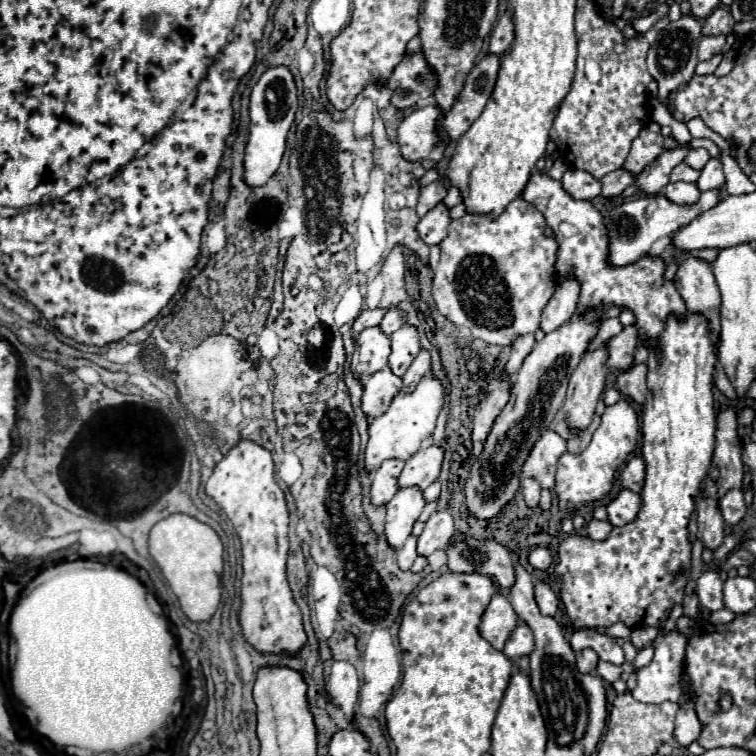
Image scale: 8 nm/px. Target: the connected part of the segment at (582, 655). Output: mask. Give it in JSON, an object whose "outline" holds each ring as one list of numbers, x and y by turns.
{"outline":[[587,648,587,650,583,650,583,652,577,652,577,668,579,668,579,672,581,672,581,674,589,674,591,670,595,670,597,660,599,660,599,656,597,656,597,652,591,650,591,648]]}

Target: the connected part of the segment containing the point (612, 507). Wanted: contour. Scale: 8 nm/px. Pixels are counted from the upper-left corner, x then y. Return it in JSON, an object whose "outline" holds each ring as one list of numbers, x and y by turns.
{"outline":[[625,488,607,504,607,516,613,526,629,524,635,520,635,512,639,512,639,494]]}

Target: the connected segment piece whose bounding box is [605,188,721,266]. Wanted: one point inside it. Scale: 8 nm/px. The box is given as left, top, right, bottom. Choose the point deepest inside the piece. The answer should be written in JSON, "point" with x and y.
{"point":[633,226]}

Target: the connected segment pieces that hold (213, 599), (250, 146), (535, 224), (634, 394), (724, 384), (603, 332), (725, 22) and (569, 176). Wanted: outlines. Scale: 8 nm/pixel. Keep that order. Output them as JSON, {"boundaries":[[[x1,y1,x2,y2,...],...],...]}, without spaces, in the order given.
{"boundaries":[[[173,514,157,522,149,534,149,554,161,568,191,622,207,622,221,602,219,576,223,572,223,544,215,530,191,516]],[[275,66,265,70,249,96,251,122,249,122,249,140,243,158,243,180,247,186,251,188,263,186,277,172,285,152,285,138,289,126,293,124,295,112,297,112,297,88,291,72,285,66]],[[523,198,513,200,497,220,475,214,451,220,447,238,439,242,441,260,433,274,433,298,439,312,473,338,481,338,487,344,501,348,511,346,517,336,533,334,539,328,541,310,555,292,557,244,553,238,547,238,543,230,543,214]],[[645,364,633,366,627,372,619,372,617,388,619,388,621,396,625,396,637,404,645,404,645,396,647,396,645,378,647,378,647,366]],[[717,366,717,374,715,374,715,386,721,390,721,394,725,394,729,400,737,400,737,392,733,388,733,384,727,380,725,372,721,366]],[[609,318,609,320,605,320,605,322,599,326,599,330,597,330,595,338,589,342,589,346,587,346,587,352,591,352,591,350,599,348,601,344,605,344,605,342,607,342,611,336,619,334,621,330,623,330,623,326,621,326,619,318]],[[717,6,703,22,703,36,717,36,717,34,729,34,735,26,735,20,727,6]],[[567,168,561,184,565,192,575,198,575,200,591,200,601,194,601,184,597,178,593,178,589,172,577,170,577,168]]]}

